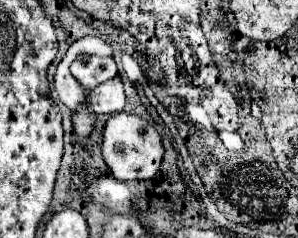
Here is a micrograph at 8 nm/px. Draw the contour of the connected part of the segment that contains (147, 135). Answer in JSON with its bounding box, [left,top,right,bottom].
[102,112,164,180]

